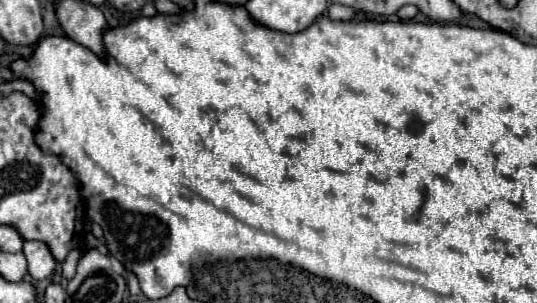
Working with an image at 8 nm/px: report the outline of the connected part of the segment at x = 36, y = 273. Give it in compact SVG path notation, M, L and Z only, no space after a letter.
M27 240L23 242L23 254L27 258L29 274L33 280L45 280L55 270L55 258L51 256L49 248L43 242Z

